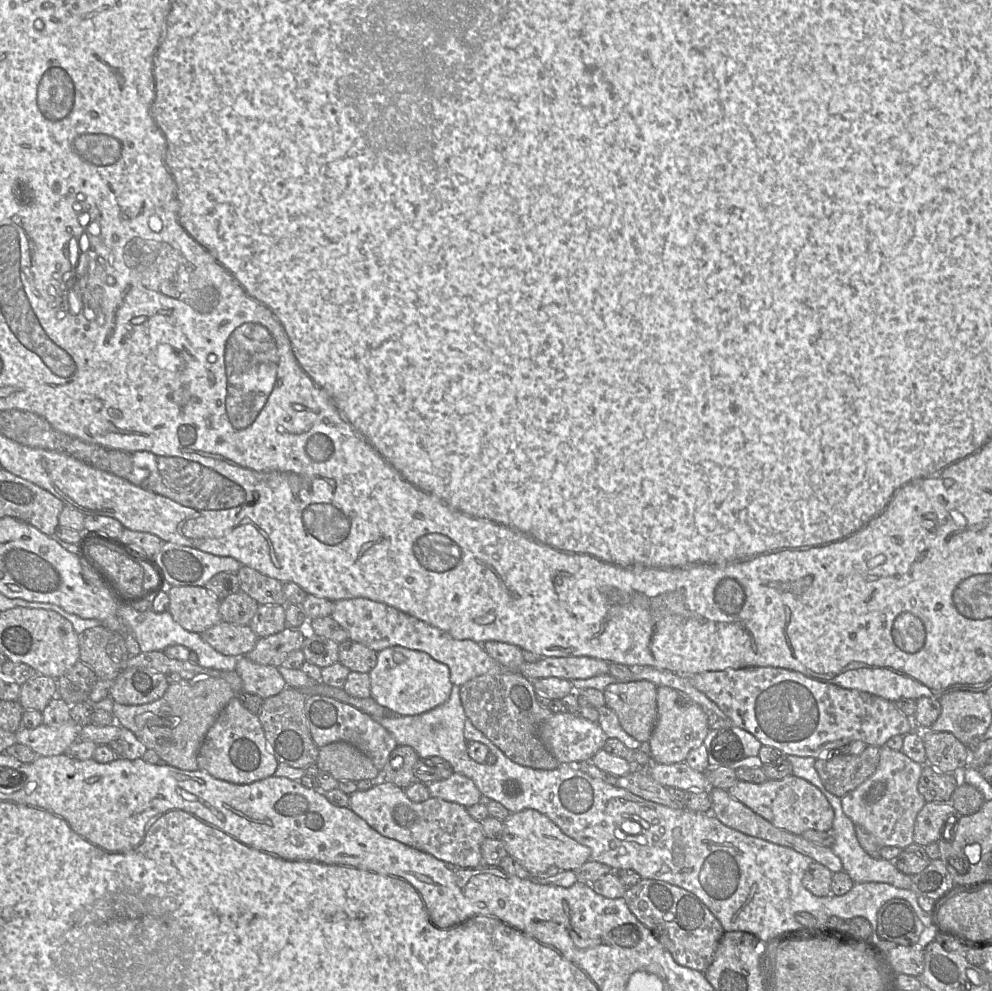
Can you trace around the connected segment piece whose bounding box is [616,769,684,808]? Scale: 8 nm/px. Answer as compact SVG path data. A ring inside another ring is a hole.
M635 769L627 775L618 777L616 786L669 808L684 808L682 803L673 800L666 788L653 780L644 769Z

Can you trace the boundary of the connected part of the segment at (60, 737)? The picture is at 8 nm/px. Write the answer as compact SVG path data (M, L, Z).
M70 719L60 725L40 724L36 728L20 728L16 742L30 747L40 756L63 754L68 747L79 739L82 726Z

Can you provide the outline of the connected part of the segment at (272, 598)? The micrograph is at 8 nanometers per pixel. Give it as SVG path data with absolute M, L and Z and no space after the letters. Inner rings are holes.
M243 565L238 571L238 578L240 590L256 600L259 605L287 604L281 581Z

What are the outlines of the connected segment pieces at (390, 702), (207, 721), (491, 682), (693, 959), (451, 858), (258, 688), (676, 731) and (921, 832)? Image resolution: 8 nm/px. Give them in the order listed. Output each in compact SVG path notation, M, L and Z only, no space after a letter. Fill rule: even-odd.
M391 646L377 652L376 666L369 672L371 698L388 710L390 714L400 716L419 715L444 703L451 694L453 684L446 664L433 659L426 652L408 649L403 646Z
M220 678L181 679L169 684L164 695L153 702L141 705L114 702L113 715L117 724L132 731L147 749L154 750L167 765L194 771L199 769L198 753L208 730L235 696L230 684Z
M489 671L462 684L459 695L467 718L511 761L538 770L559 767L539 738L541 724L553 713L538 704L531 680L519 672Z
M641 879L638 884L627 888L623 899L634 916L653 933L679 965L702 973L707 970L725 931L718 919L697 896L682 887L665 881Z
M384 780L377 781L367 791L357 790L350 794L349 801L349 808L382 836L397 840L455 866L482 867L483 865L481 845L486 837L483 833L481 823L469 815L466 807L458 803L435 797L415 803L407 797L404 789Z
M246 656L238 657L235 671L242 679L243 691L262 699L277 695L287 687L277 667L255 663Z
M666 686L657 687L657 718L647 742L651 763L685 762L688 753L703 744L708 732L707 716L699 704L678 690Z
M926 802L915 820L914 843L921 846L937 843L944 838L944 827L954 824L959 817L950 802Z

